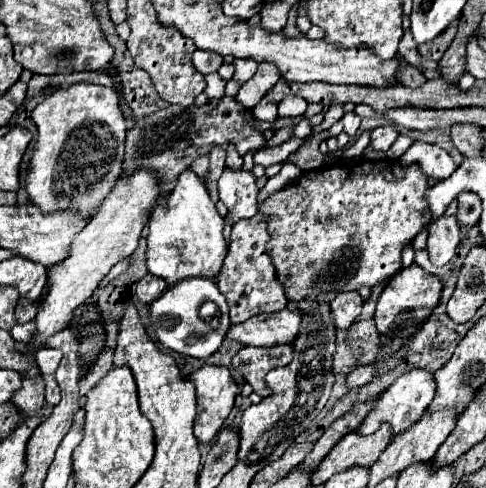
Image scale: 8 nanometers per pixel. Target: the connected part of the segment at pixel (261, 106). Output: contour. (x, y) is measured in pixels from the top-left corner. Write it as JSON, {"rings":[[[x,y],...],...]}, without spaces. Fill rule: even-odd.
{"rings":[[[262,99],[262,101],[252,109],[252,113],[254,113],[254,117],[256,117],[256,119],[272,123],[272,121],[278,117],[276,107],[278,107],[278,103],[270,103],[268,99]]]}

